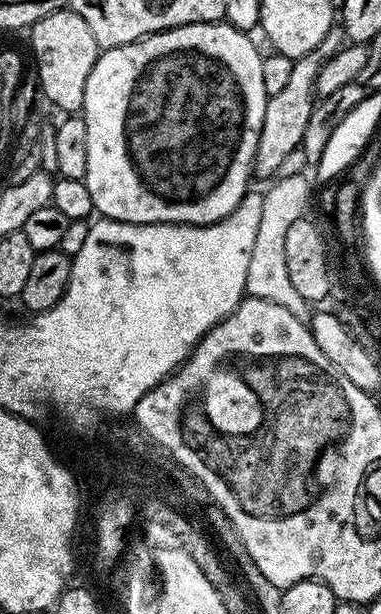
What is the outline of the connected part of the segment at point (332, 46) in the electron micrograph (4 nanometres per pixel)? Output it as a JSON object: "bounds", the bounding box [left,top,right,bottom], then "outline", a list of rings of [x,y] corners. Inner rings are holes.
{"bounds":[253,28,347,179],"outline":[[[331,28],[327,31],[327,35],[323,35],[323,43],[319,43],[319,47],[315,47],[315,51],[307,51],[307,55],[294,60],[287,87],[283,87],[283,91],[279,91],[279,95],[269,98],[267,111],[263,115],[259,147],[255,151],[253,160],[253,173],[256,176],[269,177],[268,179],[276,178],[286,168],[286,166],[284,167],[285,160],[292,153],[296,154],[300,150],[303,131],[307,127],[307,119],[311,119],[311,111],[315,104],[317,76],[321,65],[327,63],[327,59],[335,56],[341,50],[341,46],[346,44],[346,41],[347,38],[340,28]]]}

